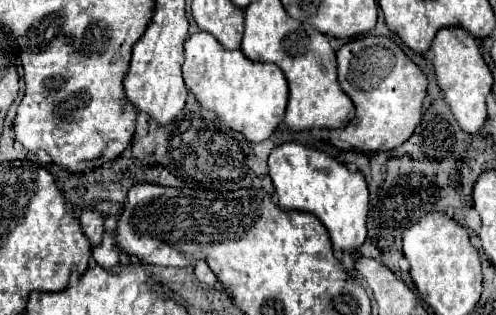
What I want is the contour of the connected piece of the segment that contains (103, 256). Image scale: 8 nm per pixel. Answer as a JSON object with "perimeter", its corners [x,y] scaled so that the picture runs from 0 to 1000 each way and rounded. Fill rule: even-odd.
{"perimeter":[[[214,733],[210,752],[206,752],[206,771],[198,784],[190,784],[185,797],[185,816],[190,829],[210,848],[210,854],[226,854],[230,841],[246,835],[246,816],[242,816],[242,790],[230,765],[230,733]]]}

